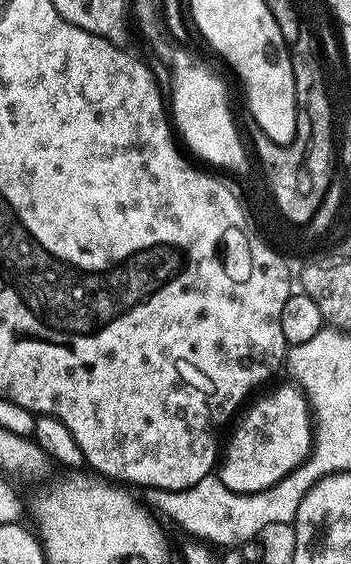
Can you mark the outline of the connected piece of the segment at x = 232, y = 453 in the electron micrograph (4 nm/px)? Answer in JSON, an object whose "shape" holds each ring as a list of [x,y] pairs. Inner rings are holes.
{"shape":[[[293,384],[278,386],[271,394],[264,395],[259,402],[253,402],[245,407],[246,415],[242,419],[241,417],[237,419],[238,427],[231,432],[230,439],[227,442],[225,439],[224,449],[220,454],[220,465],[216,470],[216,477],[224,485],[232,488],[232,492],[241,494],[260,492],[276,484],[288,472],[292,472],[306,461],[312,445],[312,415],[305,394],[297,386]]]}

